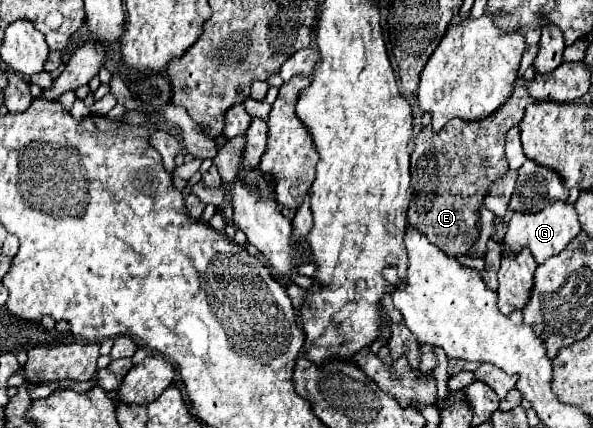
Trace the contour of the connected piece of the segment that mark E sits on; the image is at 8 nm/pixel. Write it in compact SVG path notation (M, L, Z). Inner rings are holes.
M523 85L515 87L513 97L507 99L507 105L499 109L499 113L483 119L483 121L459 121L453 119L445 125L443 133L433 133L431 127L421 129L415 141L415 151L411 153L411 187L413 187L413 199L407 211L407 225L423 233L433 245L437 245L445 255L457 257L457 255L469 255L473 251L473 245L479 237L479 205L489 195L491 183L501 179L507 171L507 159L503 153L505 145L505 133L511 127L517 127L525 115L525 107L535 103L535 99L523 89Z

